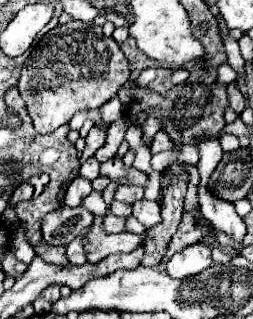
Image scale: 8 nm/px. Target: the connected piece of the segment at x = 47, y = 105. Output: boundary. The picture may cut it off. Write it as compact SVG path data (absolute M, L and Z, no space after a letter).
M70 21L56 25L32 49L24 63L18 91L22 93L34 129L46 135L68 123L76 111L102 107L118 93L128 77L128 59L112 37L106 37L102 29L92 23Z

